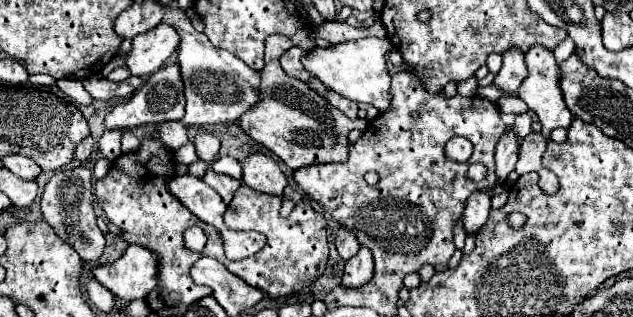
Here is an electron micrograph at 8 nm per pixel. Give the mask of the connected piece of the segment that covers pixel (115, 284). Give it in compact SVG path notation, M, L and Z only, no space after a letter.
M129 245L115 263L95 267L93 277L123 301L143 299L157 285L157 257L145 247Z

